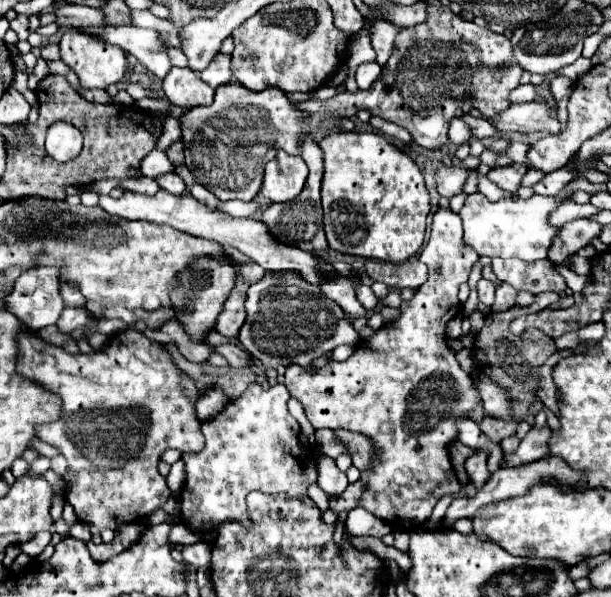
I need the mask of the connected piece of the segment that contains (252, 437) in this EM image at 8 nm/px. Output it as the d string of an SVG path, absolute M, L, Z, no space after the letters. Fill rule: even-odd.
M254 382L218 416L214 416L210 422L204 422L206 446L194 454L182 454L182 460L186 464L186 484L182 490L182 508L186 506L186 512L182 510L182 514L192 530L214 528L226 520L236 520L244 526L250 526L246 514L246 494L252 490L260 490L266 494L288 494L292 498L306 496L308 486L318 478L316 458L312 450L304 450L300 446L300 424L288 412L288 398L290 394L284 384L276 384L264 390L258 382Z

